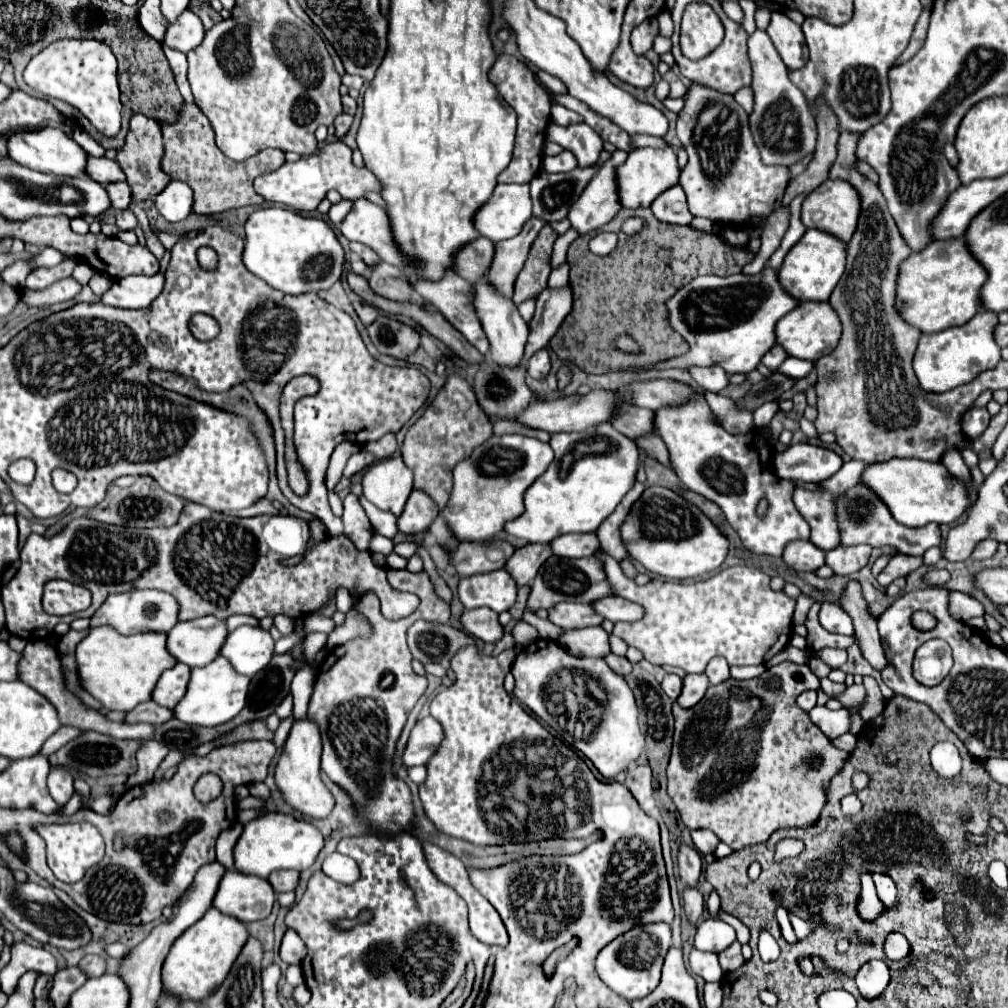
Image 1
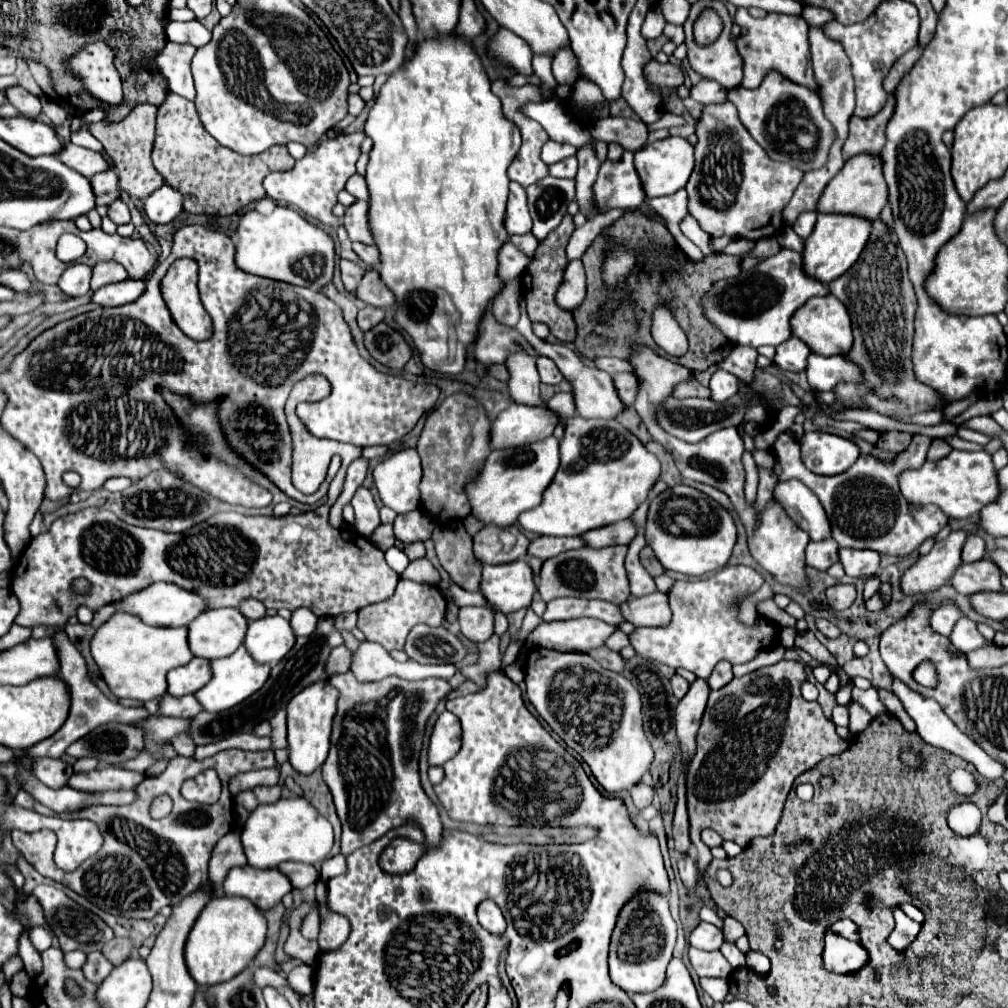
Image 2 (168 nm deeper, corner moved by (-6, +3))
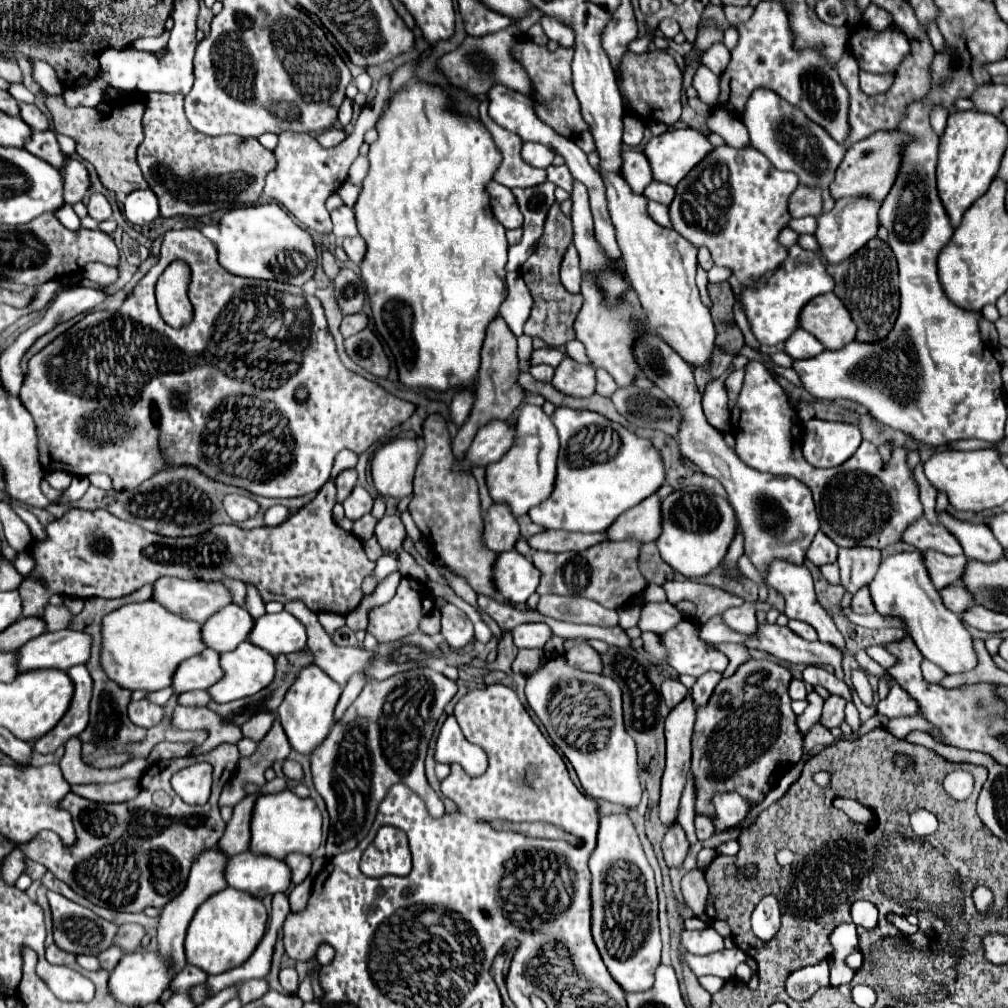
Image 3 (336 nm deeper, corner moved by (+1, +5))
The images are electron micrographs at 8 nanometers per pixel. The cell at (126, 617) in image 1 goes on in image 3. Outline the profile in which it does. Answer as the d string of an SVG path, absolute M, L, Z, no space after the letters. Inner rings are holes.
M159 578L155 582L153 600L161 602L161 606L173 610L175 614L203 624L223 606L231 604L233 596L223 582Z

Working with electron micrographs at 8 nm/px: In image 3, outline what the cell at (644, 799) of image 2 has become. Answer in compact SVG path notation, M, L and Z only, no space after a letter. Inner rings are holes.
M625 814L599 820L597 846L589 858L591 870L591 934L599 954L625 992L643 992L653 986L653 974L661 958L657 920L657 892L653 870L641 842Z

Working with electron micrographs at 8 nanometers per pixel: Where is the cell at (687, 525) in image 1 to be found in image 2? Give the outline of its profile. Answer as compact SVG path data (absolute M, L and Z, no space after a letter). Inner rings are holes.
M678 484L664 490L650 502L646 542L666 570L704 576L726 566L736 544L736 526L732 516L712 498L690 486Z

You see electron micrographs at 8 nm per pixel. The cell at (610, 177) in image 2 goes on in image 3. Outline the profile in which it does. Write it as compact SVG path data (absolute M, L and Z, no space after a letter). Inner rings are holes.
M627 150L623 152L625 158L625 166L623 166L623 174L625 180L629 182L629 186L633 188L633 192L643 192L645 186L653 180L653 172L651 172L651 164L645 158L643 152L635 152L635 150Z

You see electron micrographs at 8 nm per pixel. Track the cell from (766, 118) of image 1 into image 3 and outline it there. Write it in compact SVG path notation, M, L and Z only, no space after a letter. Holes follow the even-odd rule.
M765 88L755 90L755 94L747 102L741 120L749 130L751 146L757 148L763 156L767 156L777 170L795 172L799 176L799 184L809 188L819 188L823 198L823 212L829 212L835 204L835 198L829 192L829 184L833 182L835 170L845 156L845 148L833 142L833 138L829 138L829 134L825 134L821 126L809 122L809 118L805 118L801 110L789 106L789 102L781 102L777 94Z

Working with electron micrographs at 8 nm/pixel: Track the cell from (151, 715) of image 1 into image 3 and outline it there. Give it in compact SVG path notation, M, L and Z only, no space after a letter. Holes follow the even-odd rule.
M201 690L183 692L179 696L179 704L183 704L183 706L207 706L209 700L211 700L211 696L207 692L201 692Z

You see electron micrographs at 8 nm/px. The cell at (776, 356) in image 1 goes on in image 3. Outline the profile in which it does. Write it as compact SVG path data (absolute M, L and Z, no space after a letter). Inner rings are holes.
M795 330L787 340L785 340L785 352L793 358L793 360L803 360L803 358L813 358L817 354L821 354L825 350L825 346L811 336L805 330Z

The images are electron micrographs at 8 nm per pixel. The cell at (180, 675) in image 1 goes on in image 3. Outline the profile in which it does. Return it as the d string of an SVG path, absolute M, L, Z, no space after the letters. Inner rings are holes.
M205 648L201 654L183 660L173 676L173 688L177 694L189 690L207 690L223 676L223 668L219 664L219 654L211 648Z

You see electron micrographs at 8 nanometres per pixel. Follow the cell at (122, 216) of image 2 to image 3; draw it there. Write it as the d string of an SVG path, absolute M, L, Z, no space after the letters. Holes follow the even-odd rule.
M91 194L89 202L87 202L87 214L91 218L95 218L97 222L109 220L111 218L111 204L107 202L107 198L103 194Z

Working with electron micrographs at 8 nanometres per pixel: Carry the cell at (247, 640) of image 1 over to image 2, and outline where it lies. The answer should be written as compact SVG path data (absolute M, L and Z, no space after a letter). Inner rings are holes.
M264 616L248 624L244 648L258 664L276 664L294 644L290 622L280 616Z

